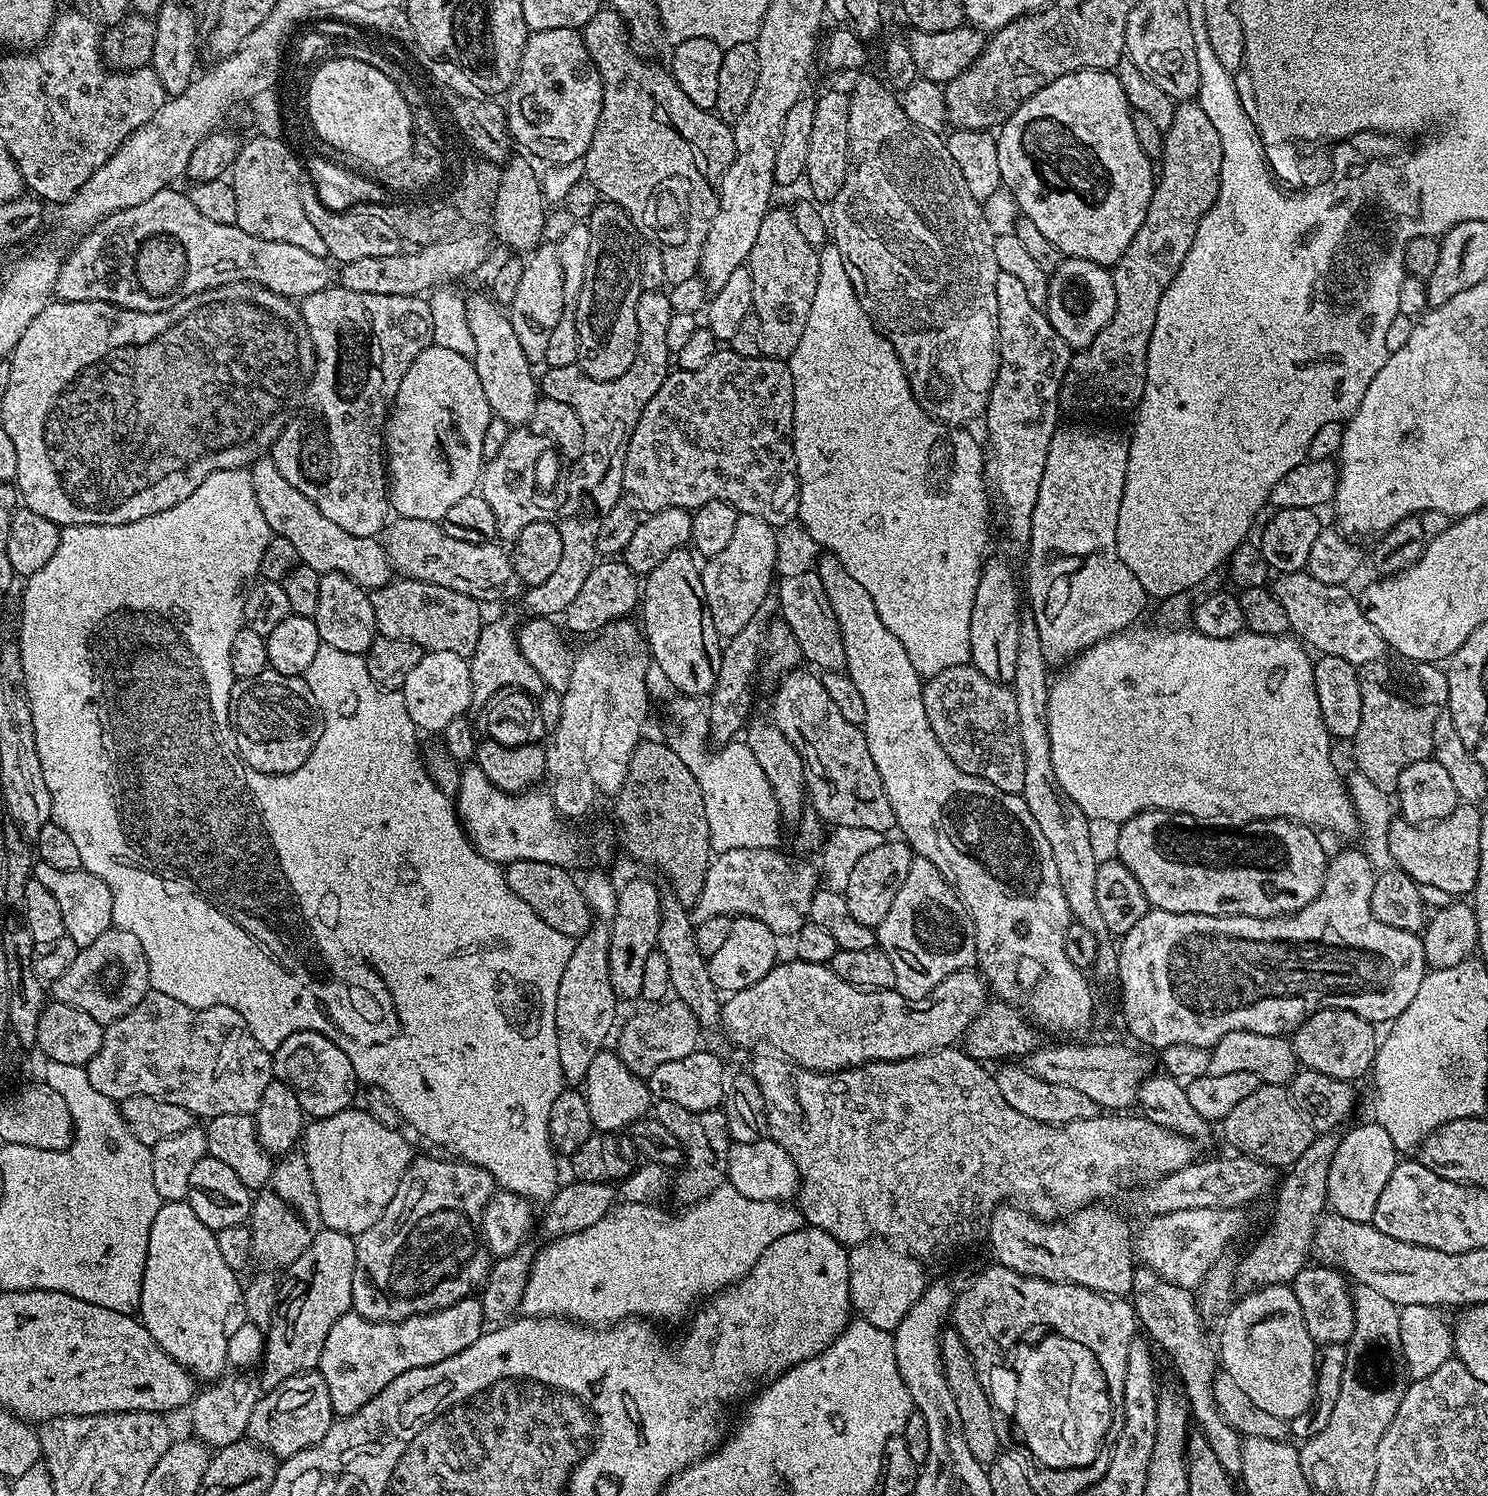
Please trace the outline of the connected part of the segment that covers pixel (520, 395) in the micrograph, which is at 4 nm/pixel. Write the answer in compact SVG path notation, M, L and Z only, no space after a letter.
M491 295L468 296L465 299L466 326L470 326L470 335L474 337L474 354L470 358L476 365L478 382L482 382L482 394L486 394L486 402L492 407L493 416L502 418L510 426L527 425L528 420L534 414L534 406L538 399L538 380L532 372L534 366L522 354L522 346L518 343L518 337L514 335L511 315L501 305L492 299Z

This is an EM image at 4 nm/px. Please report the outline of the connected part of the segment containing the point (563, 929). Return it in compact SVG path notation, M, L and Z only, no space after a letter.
M514 862L504 868L504 877L514 894L546 922L546 926L554 926L558 934L566 934L579 938L586 934L593 926L594 917L590 906L578 880L572 877L573 873L562 866L554 866L550 862Z

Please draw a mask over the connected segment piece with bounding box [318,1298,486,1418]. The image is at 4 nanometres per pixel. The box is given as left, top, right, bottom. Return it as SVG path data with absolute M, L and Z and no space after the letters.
M469 1298L460 1300L454 1306L446 1306L437 1312L427 1312L421 1316L411 1316L402 1322L374 1322L358 1315L357 1312L348 1311L345 1316L338 1318L334 1326L330 1329L330 1334L326 1337L326 1346L322 1346L322 1358L318 1371L322 1378L326 1378L326 1387L330 1389L330 1406L337 1417L343 1418L352 1416L370 1398L374 1398L394 1378L406 1374L406 1370L418 1370L426 1366L434 1366L438 1362L446 1362L446 1358L454 1358L454 1354L462 1354L486 1331L486 1321L482 1314L482 1306L479 1299Z

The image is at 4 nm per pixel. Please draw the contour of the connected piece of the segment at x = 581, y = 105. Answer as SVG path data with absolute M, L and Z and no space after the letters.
M574 28L562 30L542 30L529 35L522 50L522 62L516 75L516 83L507 93L506 115L508 130L513 141L516 140L537 161L545 160L548 164L572 164L583 161L588 153L598 118L602 114L602 78L586 50L583 31Z

